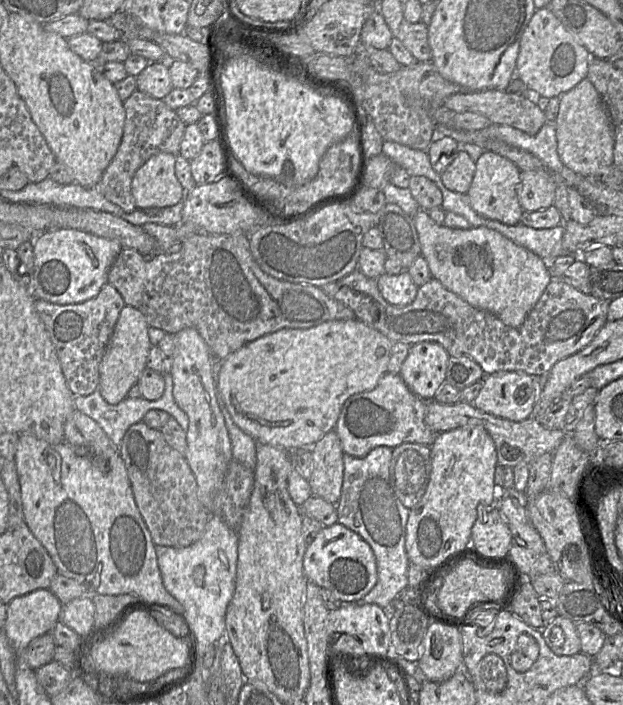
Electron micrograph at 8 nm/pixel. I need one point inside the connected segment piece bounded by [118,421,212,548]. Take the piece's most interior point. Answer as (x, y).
(164, 488)

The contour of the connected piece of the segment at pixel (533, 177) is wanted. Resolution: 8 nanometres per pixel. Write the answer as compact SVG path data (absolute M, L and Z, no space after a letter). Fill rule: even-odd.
M520 171L517 196L524 211L546 209L554 202L556 183L549 172Z

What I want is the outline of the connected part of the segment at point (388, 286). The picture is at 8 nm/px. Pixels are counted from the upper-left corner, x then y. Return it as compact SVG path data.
M407 270L400 274L382 274L377 279L377 285L385 300L395 306L403 307L411 304L418 291L418 286L413 282Z

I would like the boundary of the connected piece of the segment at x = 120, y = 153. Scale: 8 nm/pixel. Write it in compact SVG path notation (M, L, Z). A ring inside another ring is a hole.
M135 90L123 105L126 114L121 143L97 184L97 189L125 213L132 213L137 209L131 191L136 171L153 155L164 152L178 156L186 125L162 99L153 98L139 90Z

